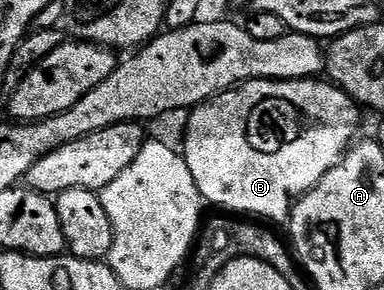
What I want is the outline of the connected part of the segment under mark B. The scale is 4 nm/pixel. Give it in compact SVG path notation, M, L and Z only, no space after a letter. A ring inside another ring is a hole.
M322 77L252 79L220 92L189 112L190 124L186 127L184 146L186 164L188 169L192 169L192 177L207 204L215 203L226 210L223 212L241 213L262 221L286 221L294 210L294 204L321 181L324 173L341 161L359 138L361 114L363 112L348 93Z

